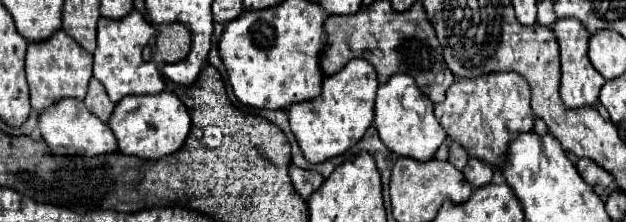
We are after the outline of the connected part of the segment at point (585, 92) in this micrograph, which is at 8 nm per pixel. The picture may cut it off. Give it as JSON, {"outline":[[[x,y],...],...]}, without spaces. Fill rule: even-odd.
{"outline":[[[558,19],[556,23],[550,25],[550,29],[554,31],[558,45],[560,45],[560,61],[562,61],[562,85],[560,85],[560,97],[564,101],[566,107],[576,109],[576,107],[584,107],[584,105],[592,105],[598,99],[598,93],[602,89],[602,85],[606,83],[606,79],[602,79],[602,75],[590,65],[588,59],[588,39],[590,33],[586,31],[586,27],[578,21],[578,19]]]}

